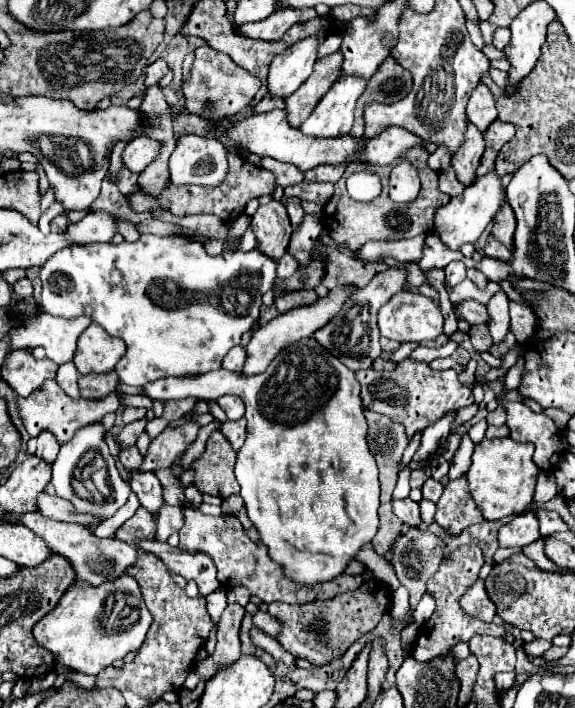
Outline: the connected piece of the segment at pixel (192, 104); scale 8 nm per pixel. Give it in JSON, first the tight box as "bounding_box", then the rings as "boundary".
{"bounding_box":[183,48,261,116],"boundary":[[[199,48],[195,50],[195,62],[191,66],[191,72],[189,72],[189,78],[185,80],[183,84],[183,92],[187,96],[187,102],[185,102],[185,108],[193,114],[201,112],[205,100],[213,102],[215,108],[217,108],[217,114],[223,116],[223,114],[237,114],[241,110],[245,110],[255,92],[259,90],[261,82],[249,74],[245,68],[241,68],[239,64],[235,64],[227,54],[219,52],[219,50],[207,50],[207,48]]]}

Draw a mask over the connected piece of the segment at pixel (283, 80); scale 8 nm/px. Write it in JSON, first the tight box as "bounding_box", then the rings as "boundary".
{"bounding_box":[269,36,321,98],"boundary":[[[309,36],[287,48],[271,62],[269,92],[273,96],[287,98],[307,80],[307,76],[313,72],[319,44],[321,40],[317,36]]]}

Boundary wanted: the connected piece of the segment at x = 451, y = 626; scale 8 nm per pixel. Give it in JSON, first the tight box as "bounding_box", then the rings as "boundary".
{"bounding_box":[413,544,507,662],"boundary":[[[469,544],[469,546],[461,546],[457,548],[451,558],[445,560],[445,564],[439,566],[439,570],[429,578],[427,588],[431,588],[435,600],[437,600],[437,608],[433,612],[433,616],[421,626],[419,638],[415,642],[413,648],[413,658],[425,662],[431,660],[435,656],[447,654],[455,644],[459,642],[469,642],[475,634],[491,634],[491,636],[505,636],[507,630],[503,624],[493,624],[493,622],[483,622],[475,616],[467,616],[459,604],[459,600],[463,598],[463,594],[473,586],[473,582],[479,578],[479,570],[483,566],[483,552],[477,544]]]}

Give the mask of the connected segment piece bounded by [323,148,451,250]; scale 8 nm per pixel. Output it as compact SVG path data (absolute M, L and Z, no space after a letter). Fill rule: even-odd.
M411 148L409 156L405 156L407 162L411 162L421 178L421 192L415 200L407 202L403 208L399 208L391 198L389 198L389 174L391 174L391 166L389 168L377 168L373 164L349 164L345 168L343 178L335 184L335 194L333 198L325 204L323 208L323 224L331 230L331 238L337 244L343 244L345 248L357 250L361 248L361 244L369 242L369 240L401 240L401 238L413 238L419 234L425 234L433 228L435 222L435 212L437 208L445 206L449 202L449 194L443 194L439 190L439 172L431 170L427 164L429 152L421 150L421 148ZM357 170L371 170L373 174L377 174L381 178L383 184L383 192L371 200L371 202L355 202L349 198L347 190L345 190L345 178Z

